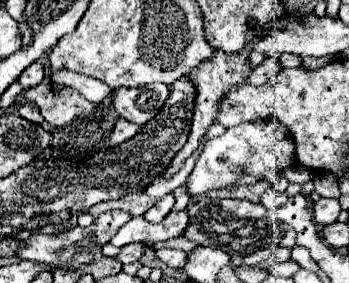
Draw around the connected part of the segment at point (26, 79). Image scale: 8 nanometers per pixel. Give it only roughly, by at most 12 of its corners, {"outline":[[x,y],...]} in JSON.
{"outline":[[41,62],[23,70],[17,82],[27,90],[41,84],[45,68]]}

